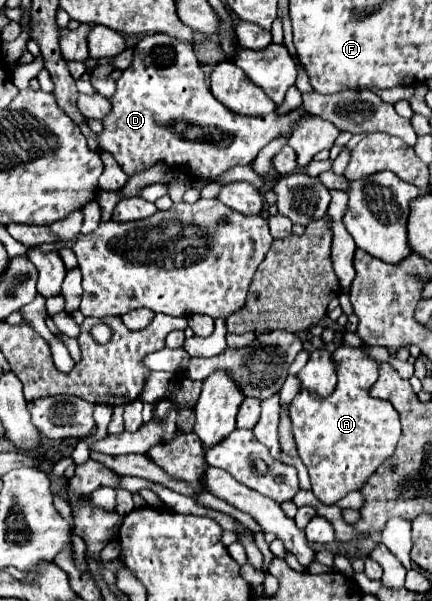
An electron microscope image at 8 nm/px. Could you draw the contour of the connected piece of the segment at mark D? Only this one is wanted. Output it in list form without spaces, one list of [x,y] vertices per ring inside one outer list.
[[[147,35],[143,37],[133,55],[133,63],[117,81],[117,91],[109,99],[111,111],[103,117],[103,131],[99,133],[99,151],[107,151],[115,157],[121,169],[131,177],[139,171],[153,167],[155,163],[165,163],[167,167],[183,167],[191,171],[193,179],[219,179],[227,169],[235,165],[249,165],[257,153],[277,137],[289,137],[299,125],[303,115],[309,115],[303,107],[289,113],[279,113],[277,109],[269,115],[247,117],[227,111],[209,91],[205,83],[205,73],[193,53],[193,43],[175,39],[171,35]]]

